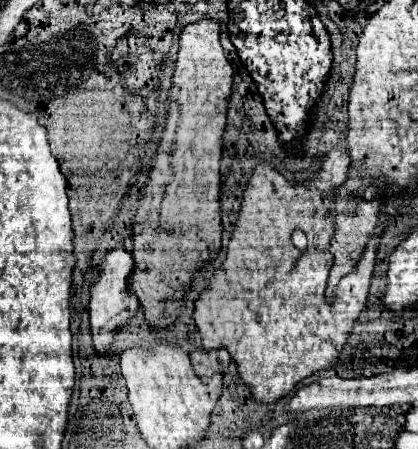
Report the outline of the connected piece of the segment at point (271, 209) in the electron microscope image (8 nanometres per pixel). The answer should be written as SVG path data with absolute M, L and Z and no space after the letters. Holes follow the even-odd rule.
M334 147L328 153L316 179L310 185L290 185L278 171L270 167L270 163L258 161L250 177L250 185L244 191L242 211L238 215L240 219L236 223L234 237L230 239L226 261L222 263L220 269L220 277L226 277L228 281L226 291L222 295L222 279L212 279L210 287L196 301L194 323L202 337L204 349L206 351L226 349L232 355L240 379L250 389L252 399L256 403L264 405L274 403L284 395L288 395L302 379L322 369L332 369L338 363L340 351L352 333L354 321L364 309L376 259L376 243L378 243L376 237L370 239L370 245L358 263L360 269L356 269L354 275L346 275L342 279L344 285L336 289L334 303L328 305L324 299L324 289L332 267L332 253L330 253L332 193L346 183L346 173L348 173L348 155L340 147ZM296 229L304 231L308 239L306 251L300 251L292 245L292 233ZM230 297L238 297L238 305L232 305Z

